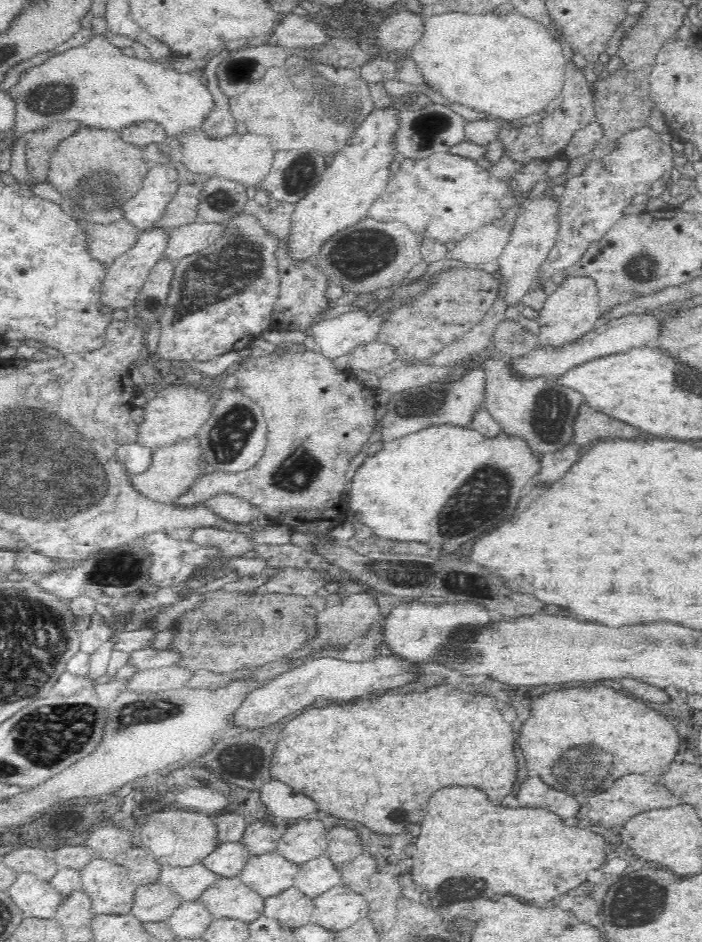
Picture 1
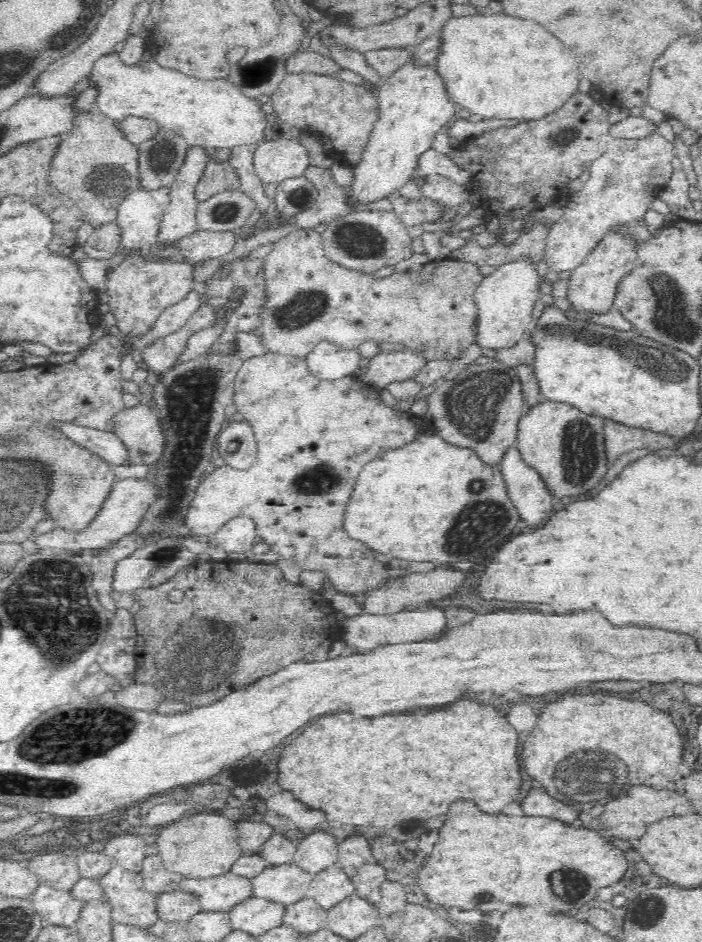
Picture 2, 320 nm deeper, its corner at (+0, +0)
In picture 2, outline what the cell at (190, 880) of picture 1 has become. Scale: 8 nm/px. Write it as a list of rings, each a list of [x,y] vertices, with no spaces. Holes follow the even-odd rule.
[[[231,872],[199,880],[182,876],[179,887],[198,899],[202,911],[227,911],[231,906],[253,896],[251,879]]]

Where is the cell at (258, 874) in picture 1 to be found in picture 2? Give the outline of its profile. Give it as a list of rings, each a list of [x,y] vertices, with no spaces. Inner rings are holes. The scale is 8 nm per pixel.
[[[296,863],[268,865],[251,878],[253,896],[289,905],[308,896],[313,874]]]

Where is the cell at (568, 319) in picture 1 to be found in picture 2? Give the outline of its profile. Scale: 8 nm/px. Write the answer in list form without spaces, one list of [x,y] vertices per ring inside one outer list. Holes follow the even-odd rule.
[[[608,232],[596,249],[583,263],[570,271],[570,278],[566,280],[566,300],[569,309],[575,313],[604,315],[613,306],[616,285],[628,274],[637,258],[634,248],[634,238],[622,237],[619,232]]]

